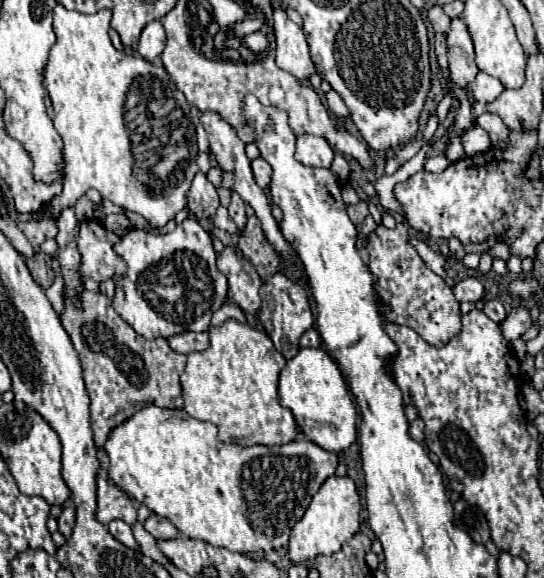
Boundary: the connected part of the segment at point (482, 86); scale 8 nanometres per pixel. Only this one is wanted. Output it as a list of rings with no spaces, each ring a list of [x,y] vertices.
[[[479,73],[475,81],[469,85],[469,89],[479,103],[493,103],[493,99],[497,99],[505,87],[495,77],[487,73]]]

